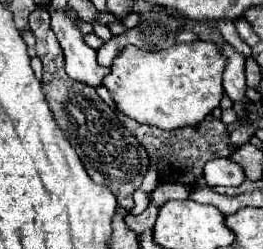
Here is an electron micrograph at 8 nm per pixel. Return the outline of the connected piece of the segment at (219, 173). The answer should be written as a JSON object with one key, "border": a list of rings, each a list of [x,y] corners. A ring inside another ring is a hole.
{"border":[[[216,158],[208,162],[204,166],[204,178],[208,180],[208,186],[238,186],[246,180],[242,168],[230,158]]]}

